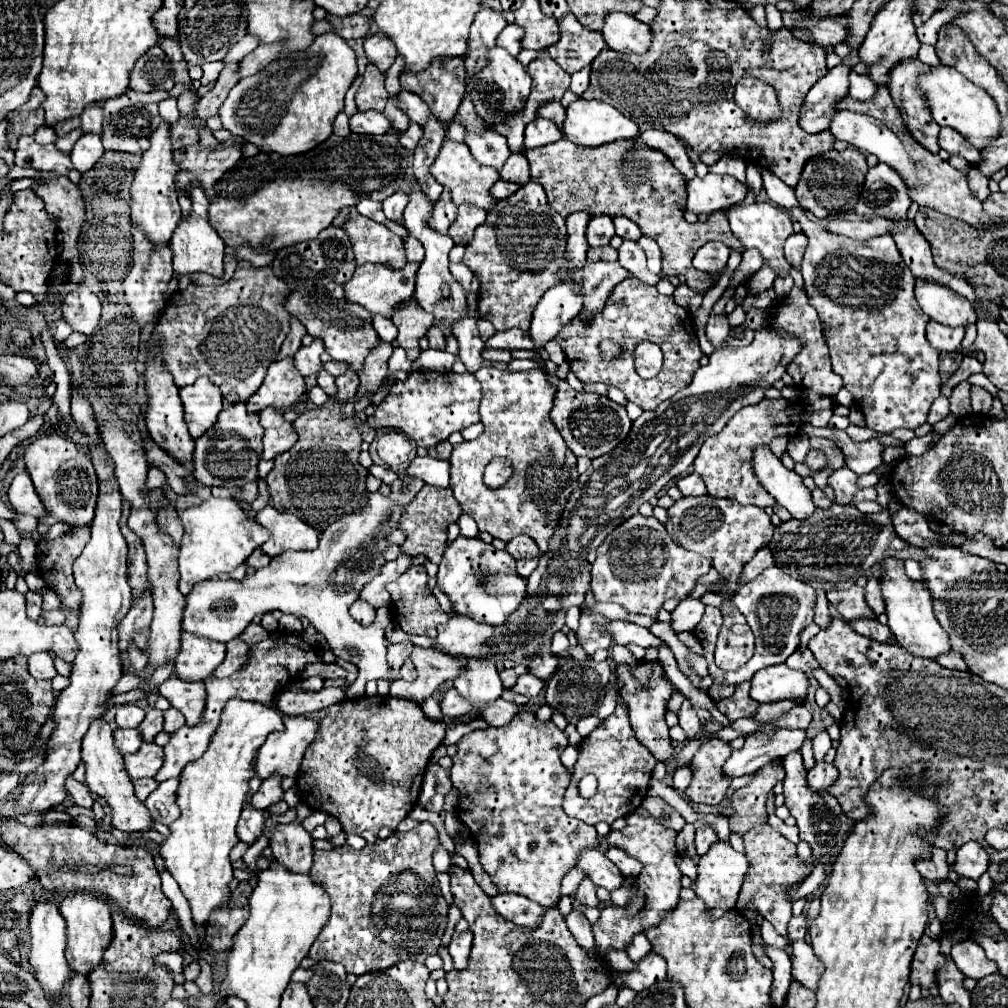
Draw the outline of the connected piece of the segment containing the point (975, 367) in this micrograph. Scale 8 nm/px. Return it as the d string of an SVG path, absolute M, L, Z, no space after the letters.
M963 356L963 362L961 362L961 366L957 368L957 372L947 380L947 384L941 386L941 394L949 396L955 384L967 380L967 378L969 378L971 374L975 374L975 372L981 372L981 368L983 368L983 366L981 366L981 362L979 362L975 356Z

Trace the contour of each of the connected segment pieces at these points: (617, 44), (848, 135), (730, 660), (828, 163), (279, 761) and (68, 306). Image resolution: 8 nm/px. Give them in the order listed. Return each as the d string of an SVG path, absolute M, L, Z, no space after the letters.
M611 12L605 16L605 24L601 30L607 46L615 52L647 52L651 44L651 30L647 24L637 18L621 12Z
M839 110L833 120L831 120L831 126L829 130L833 132L833 136L837 140L845 140L853 146L857 146L859 150L863 152L871 152L879 158L879 162L885 162L889 164L901 178L905 178L909 182L909 188L915 188L919 182L917 182L917 166L913 164L911 156L905 152L905 146L901 144L901 140L889 130L885 128L885 124L881 124L881 120L877 118L871 118L867 114L857 114L857 112L849 112L849 110Z
M723 602L721 614L725 622L715 648L715 664L721 670L737 670L753 656L755 638L743 614L733 604Z
M847 148L843 152L831 150L831 152L823 152L821 156L807 160L803 166L801 178L795 186L799 206L817 218L841 216L841 214L851 212L859 200L867 168L869 166L865 162L865 156L855 148Z
M283 716L285 730L271 732L257 754L257 774L259 778L277 772L281 776L295 778L305 754L307 744L317 734L317 720L307 716Z
M77 286L75 290L63 296L61 310L73 330L81 334L93 334L101 314L101 302L89 288Z

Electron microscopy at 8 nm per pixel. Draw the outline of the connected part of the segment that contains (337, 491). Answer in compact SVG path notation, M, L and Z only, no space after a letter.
M381 342L367 356L365 370L359 372L361 384L353 400L341 404L337 398L329 398L323 406L301 412L297 420L293 420L293 428L299 436L297 442L289 450L277 454L275 468L267 476L271 504L279 512L291 512L299 516L305 524L315 528L319 534L329 524L333 524L333 520L339 520L341 516L361 510L361 506L367 500L365 480L369 472L359 464L361 432L355 424L353 406L357 400L365 398L367 394L373 394L381 386L381 380L387 374L387 360L391 352L393 346Z

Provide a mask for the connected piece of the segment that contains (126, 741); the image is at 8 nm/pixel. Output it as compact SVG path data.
M117 728L115 730L115 746L121 750L121 754L135 752L143 744L139 728Z

